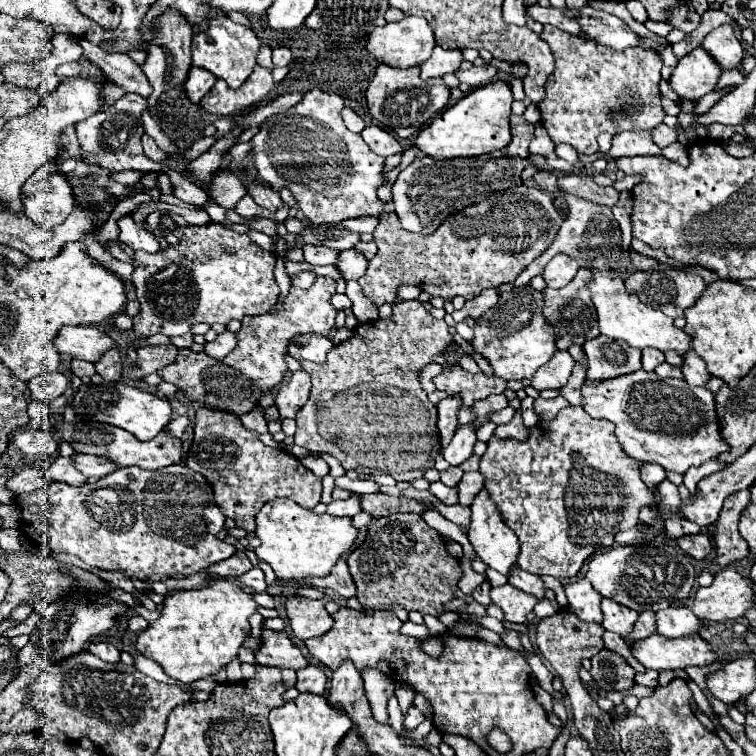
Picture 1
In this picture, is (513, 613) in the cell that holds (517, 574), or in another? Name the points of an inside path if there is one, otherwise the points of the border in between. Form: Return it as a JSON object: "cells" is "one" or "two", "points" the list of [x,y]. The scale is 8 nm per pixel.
{"cells":"two","points":[[508,583],[528,595],[533,595],[535,600],[539,601]]}

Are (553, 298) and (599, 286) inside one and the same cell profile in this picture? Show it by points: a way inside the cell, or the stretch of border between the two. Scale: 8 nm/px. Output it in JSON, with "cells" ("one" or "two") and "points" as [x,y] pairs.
{"cells":"two","points":[[584,264],[591,271],[591,279],[587,286],[592,303],[594,303],[595,310],[597,311],[597,322],[601,334]]}

